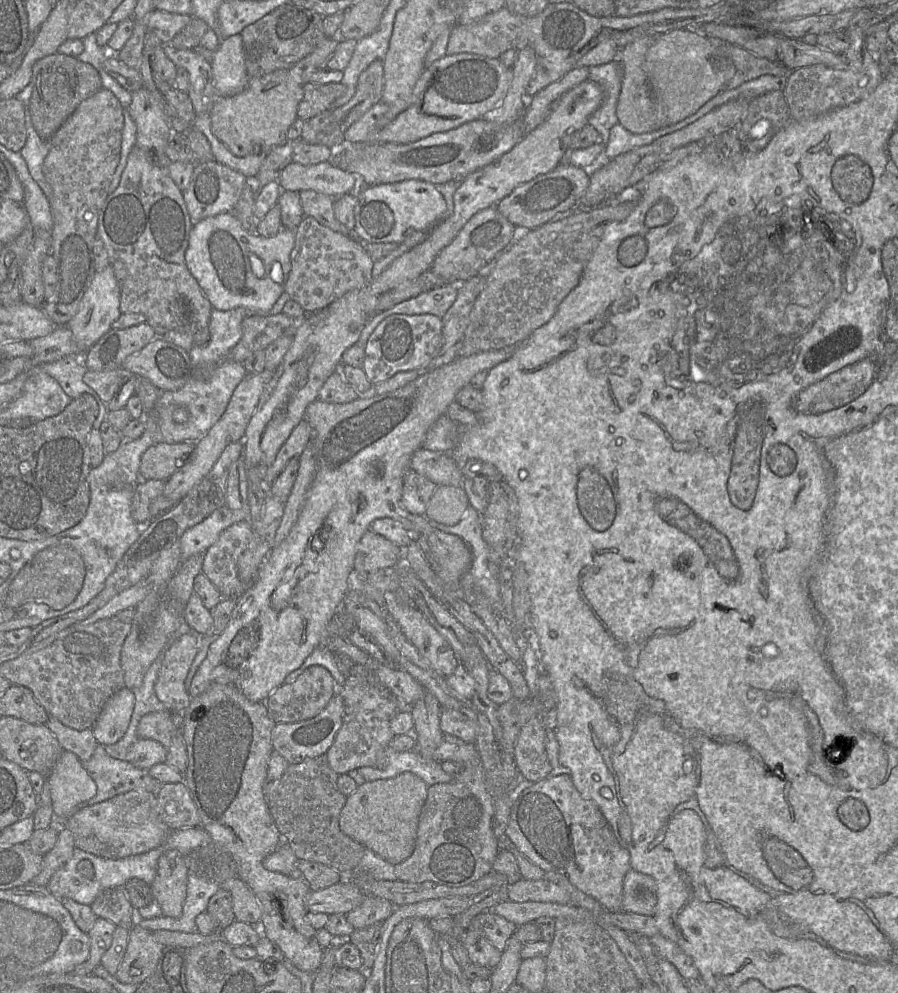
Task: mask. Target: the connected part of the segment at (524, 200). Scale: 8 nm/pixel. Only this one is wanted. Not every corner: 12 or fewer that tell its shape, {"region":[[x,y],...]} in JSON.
{"region":[[560,163],[495,206],[517,229],[575,208],[589,182]]}

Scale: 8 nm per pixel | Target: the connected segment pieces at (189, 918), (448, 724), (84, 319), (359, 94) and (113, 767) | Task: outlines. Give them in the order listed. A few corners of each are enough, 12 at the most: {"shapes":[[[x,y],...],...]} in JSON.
{"shapes":[[[187,858],[188,882],[179,918],[160,916],[139,924],[151,932],[197,933],[219,884],[195,872]],[[441,709],[440,728],[475,744],[478,712]],[[112,265],[95,273],[67,324],[86,353],[120,315]],[[384,62],[361,74],[356,93],[332,110],[343,129],[382,100]],[[98,744],[82,762],[97,784],[92,805],[135,789],[157,793],[148,770]]]}

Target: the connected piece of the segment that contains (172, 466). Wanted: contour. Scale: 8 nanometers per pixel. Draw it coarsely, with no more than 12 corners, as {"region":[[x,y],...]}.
{"region":[[193,441],[160,442],[142,455],[140,480],[170,478]]}

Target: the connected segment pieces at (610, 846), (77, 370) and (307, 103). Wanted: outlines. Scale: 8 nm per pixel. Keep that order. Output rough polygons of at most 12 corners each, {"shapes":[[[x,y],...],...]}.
{"shapes":[[[570,775],[523,790],[505,836],[623,913],[630,853]],[[81,355],[65,356],[41,365],[75,399],[91,394],[99,405],[93,428],[109,412],[83,376],[88,370]],[[310,81],[297,111],[303,121],[331,110],[342,82]]]}

